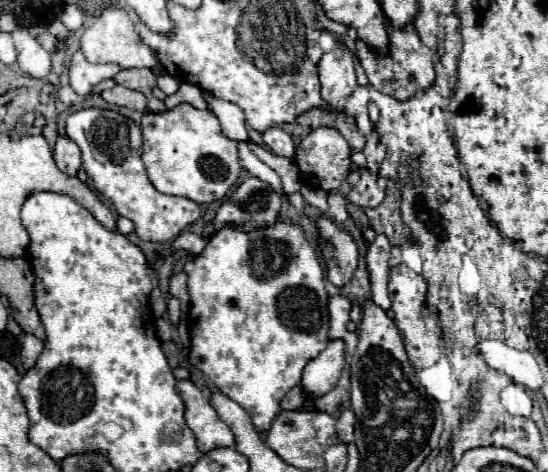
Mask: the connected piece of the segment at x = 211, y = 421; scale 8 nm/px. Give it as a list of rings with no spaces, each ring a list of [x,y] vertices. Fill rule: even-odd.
[[[179,381],[177,391],[185,401],[187,427],[195,433],[201,453],[209,453],[215,447],[233,447],[235,437],[231,429],[219,419],[209,395],[205,395],[193,381]]]

